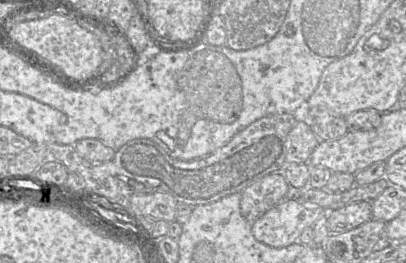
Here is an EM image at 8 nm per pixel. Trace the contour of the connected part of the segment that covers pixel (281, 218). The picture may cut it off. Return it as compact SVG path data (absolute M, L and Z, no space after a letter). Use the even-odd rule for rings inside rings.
M283 200L251 223L251 232L258 242L267 246L287 247L297 242L301 233L307 227L312 227L323 212L324 209L320 206L306 206L300 200Z

